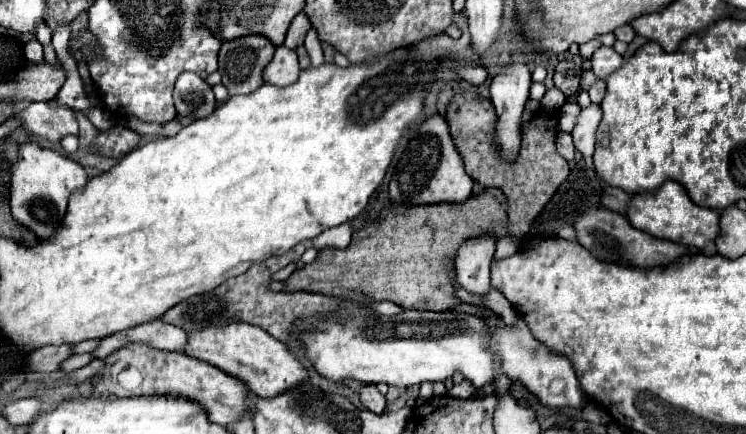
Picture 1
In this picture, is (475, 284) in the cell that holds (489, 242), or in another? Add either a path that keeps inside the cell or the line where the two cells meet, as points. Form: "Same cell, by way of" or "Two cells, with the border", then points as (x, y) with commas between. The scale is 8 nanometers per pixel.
Same cell, by way of (478, 285)

